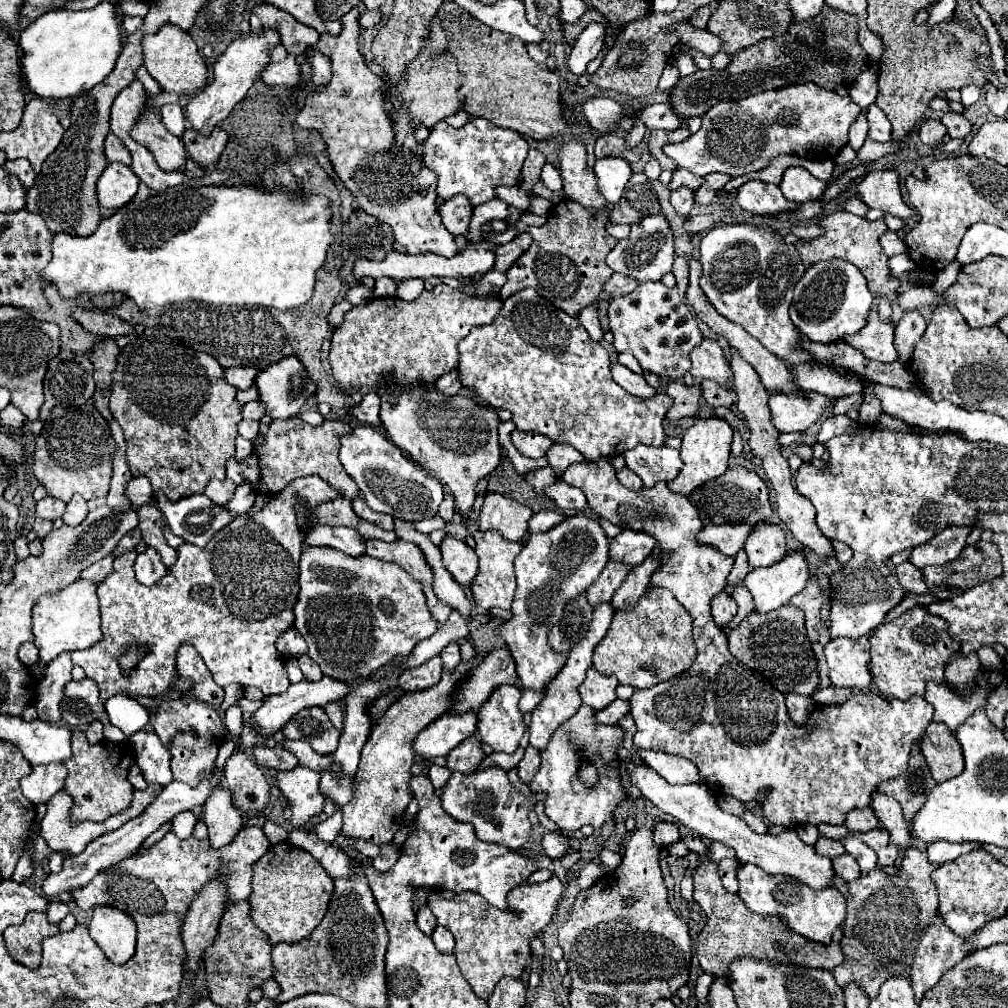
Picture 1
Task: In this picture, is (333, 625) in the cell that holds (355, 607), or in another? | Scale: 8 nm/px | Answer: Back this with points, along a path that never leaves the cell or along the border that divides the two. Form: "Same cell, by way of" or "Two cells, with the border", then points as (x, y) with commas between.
Same cell, by way of (342, 616)

